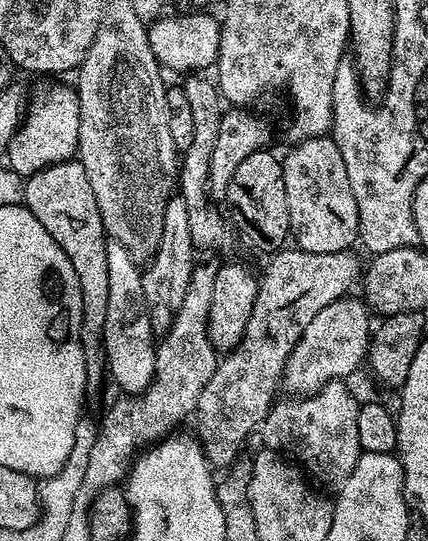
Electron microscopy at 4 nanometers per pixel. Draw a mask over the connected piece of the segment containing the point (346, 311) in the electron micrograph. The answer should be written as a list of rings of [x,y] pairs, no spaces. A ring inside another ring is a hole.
[[[347,294],[342,297],[341,300],[332,302],[328,306],[324,306],[324,310],[320,310],[320,314],[316,314],[316,318],[312,318],[312,322],[308,322],[308,326],[304,326],[304,334],[300,334],[300,340],[296,342],[296,346],[292,350],[292,354],[288,358],[286,363],[286,369],[282,375],[281,387],[283,389],[290,391],[287,393],[297,394],[298,396],[309,396],[312,392],[320,391],[328,382],[333,380],[341,380],[343,378],[350,378],[350,375],[357,370],[358,367],[363,367],[364,361],[367,359],[368,353],[370,351],[370,337],[372,335],[372,323],[370,324],[370,316],[372,317],[371,309],[368,307],[365,299],[359,298],[358,300],[354,297],[354,294]]]

